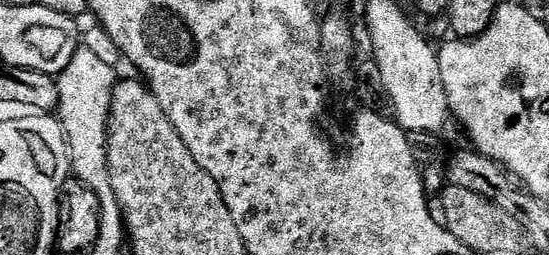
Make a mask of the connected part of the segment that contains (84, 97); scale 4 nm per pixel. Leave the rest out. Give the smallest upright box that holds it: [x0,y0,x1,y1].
[56,47,118,186]

